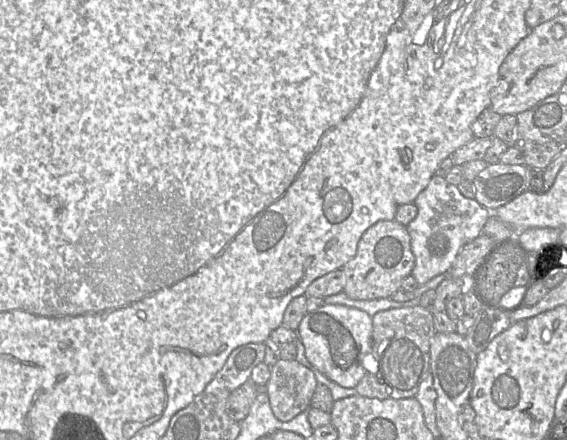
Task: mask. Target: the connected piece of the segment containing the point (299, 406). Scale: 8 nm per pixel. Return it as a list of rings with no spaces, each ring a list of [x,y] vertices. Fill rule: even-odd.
[[[279,359],[266,384],[275,417],[287,422],[311,408],[317,384],[314,373],[297,360]]]

